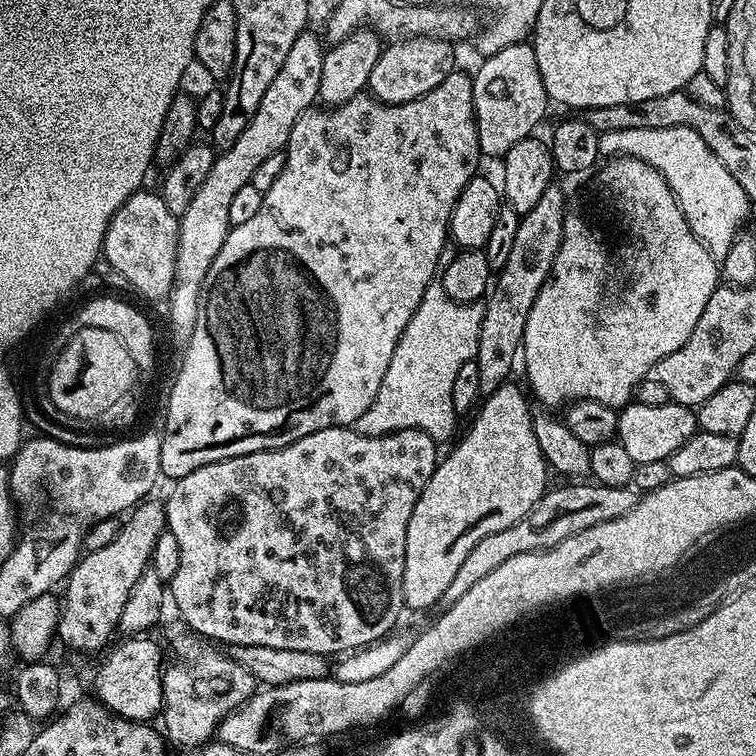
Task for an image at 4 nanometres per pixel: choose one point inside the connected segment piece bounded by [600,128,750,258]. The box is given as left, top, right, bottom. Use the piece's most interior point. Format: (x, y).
(714, 206)

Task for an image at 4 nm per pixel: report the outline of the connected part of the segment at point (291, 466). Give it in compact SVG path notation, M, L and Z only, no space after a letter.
M355 427L347 428L327 428L318 430L314 434L306 434L306 438L298 438L298 442L288 444L284 448L271 448L268 452L255 452L254 454L242 454L238 458L226 458L222 462L210 462L190 474L186 474L180 480L171 485L172 493L164 504L164 515L166 517L167 531L178 538L178 547L182 553L182 563L178 565L178 574L170 582L170 600L176 603L176 608L180 611L180 616L185 625L197 637L207 638L212 642L219 642L224 646L237 644L238 646L274 646L274 650L310 650L310 654L322 654L329 658L337 654L347 654L357 648L364 648L367 644L373 644L375 640L382 640L393 631L392 628L400 620L400 615L406 612L404 595L402 594L402 570L406 566L406 526L410 526L410 514L414 514L414 506L426 486L430 482L430 474L434 474L438 463L438 445L436 441L430 439L422 430L402 430L401 432L391 432L385 436L363 436L356 432Z

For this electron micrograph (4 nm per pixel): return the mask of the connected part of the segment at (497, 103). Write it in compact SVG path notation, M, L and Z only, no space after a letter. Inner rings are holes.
M531 43L506 46L506 50L498 50L498 54L485 56L479 62L480 69L472 76L478 146L481 157L502 158L510 146L518 146L518 142L535 133L532 131L539 126L544 111L550 108L550 101Z

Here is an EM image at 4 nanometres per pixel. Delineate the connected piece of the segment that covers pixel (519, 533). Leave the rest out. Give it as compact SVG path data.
M564 482L561 488L549 487L543 498L521 520L514 522L514 526L506 526L506 530L498 530L498 534L486 534L482 542L474 545L474 550L466 554L458 574L454 574L454 582L446 586L439 607L454 606L462 594L468 593L481 578L486 578L486 574L498 570L502 562L514 558L514 554L545 552L574 534L582 534L582 530L590 530L590 526L598 526L598 522L610 522L612 518L626 514L635 506L637 499L637 493L631 487L619 488L595 482Z

